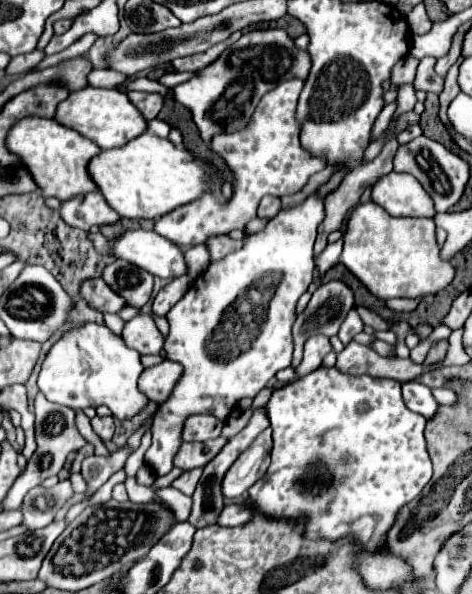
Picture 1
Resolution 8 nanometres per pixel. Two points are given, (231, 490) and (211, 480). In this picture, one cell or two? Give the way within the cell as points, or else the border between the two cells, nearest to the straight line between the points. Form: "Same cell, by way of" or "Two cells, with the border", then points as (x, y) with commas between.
Two cells, with the border (226, 501), (221, 486), (223, 476), (233, 465), (233, 462), (253, 443), (253, 440), (263, 430), (270, 427)

